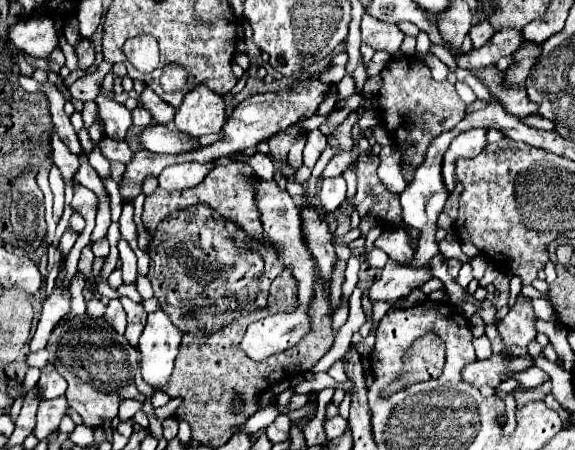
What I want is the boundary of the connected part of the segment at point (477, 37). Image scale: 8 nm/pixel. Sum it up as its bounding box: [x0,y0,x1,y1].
[468,20,496,48]

